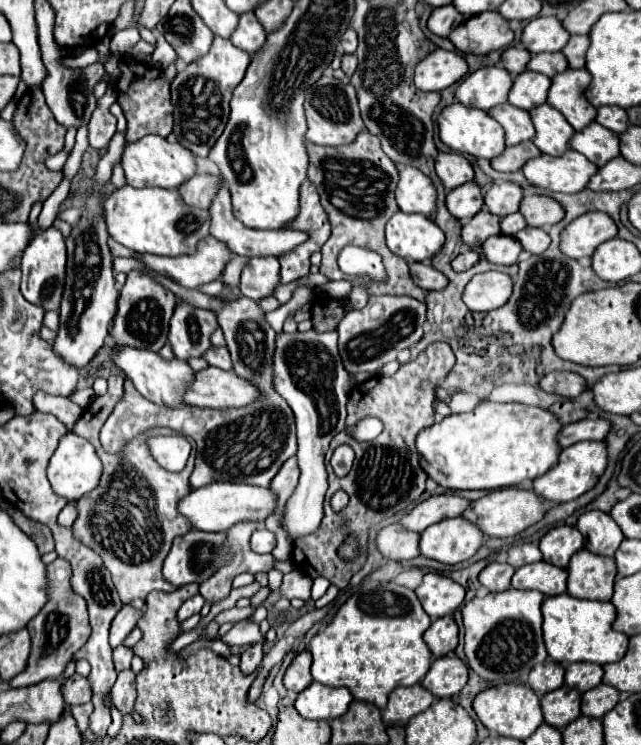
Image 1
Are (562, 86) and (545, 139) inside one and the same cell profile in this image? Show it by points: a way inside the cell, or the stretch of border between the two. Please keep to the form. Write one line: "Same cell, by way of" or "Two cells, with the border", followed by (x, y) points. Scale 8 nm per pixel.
Two cells, with the border (547, 102), (551, 107), (555, 107), (557, 111), (563, 114), (563, 117), (567, 119), (576, 132)

